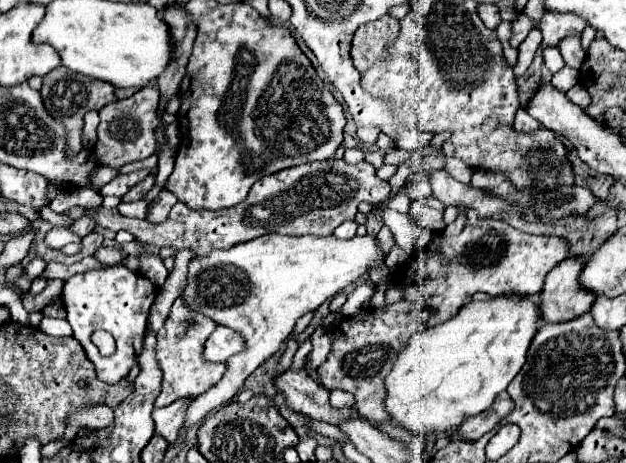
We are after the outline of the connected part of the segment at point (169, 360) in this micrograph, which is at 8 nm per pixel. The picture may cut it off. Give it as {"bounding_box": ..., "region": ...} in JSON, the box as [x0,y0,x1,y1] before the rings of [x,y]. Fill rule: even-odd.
{"bounding_box":[154,299,226,407],"region":[[[176,299],[164,327],[156,333],[156,361],[162,369],[162,391],[154,401],[154,407],[166,407],[178,399],[192,399],[214,387],[226,371],[226,363],[208,363],[202,357],[208,335],[216,329],[216,323],[204,315],[192,313],[182,299]]]}

